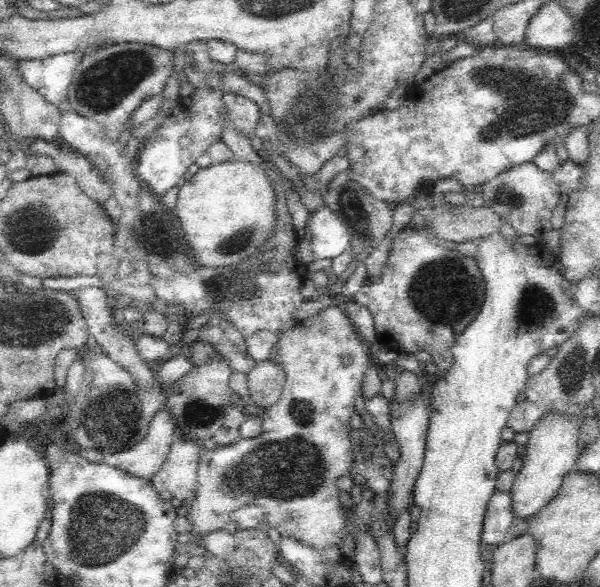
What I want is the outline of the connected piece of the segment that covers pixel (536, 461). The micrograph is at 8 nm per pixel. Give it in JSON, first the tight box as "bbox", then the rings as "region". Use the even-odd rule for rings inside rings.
{"bbox":[511,415,581,519],"region":[[[547,415],[535,429],[531,431],[527,453],[523,457],[523,469],[515,475],[515,483],[511,493],[511,507],[513,515],[527,519],[535,517],[539,511],[547,507],[563,487],[563,479],[575,469],[581,449],[579,449],[579,435],[581,435],[581,423],[571,419],[571,417],[561,417],[561,415]]]}

